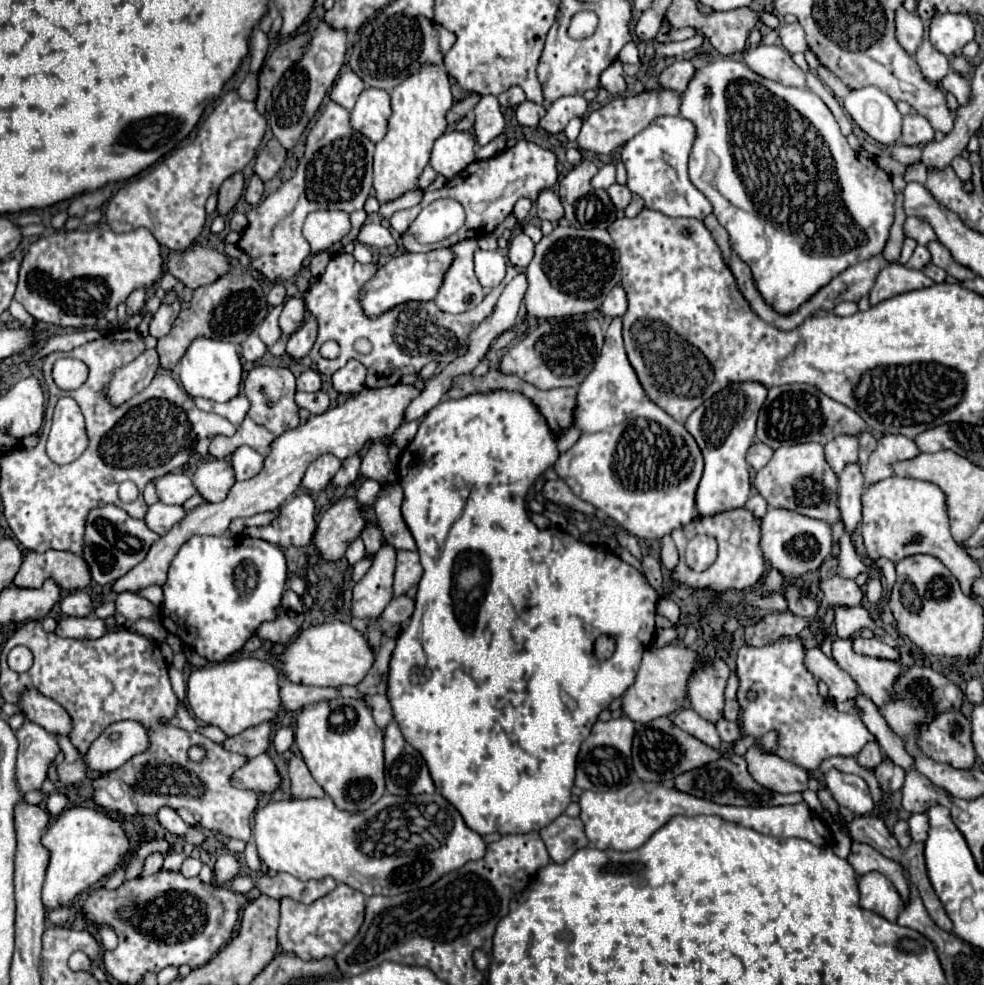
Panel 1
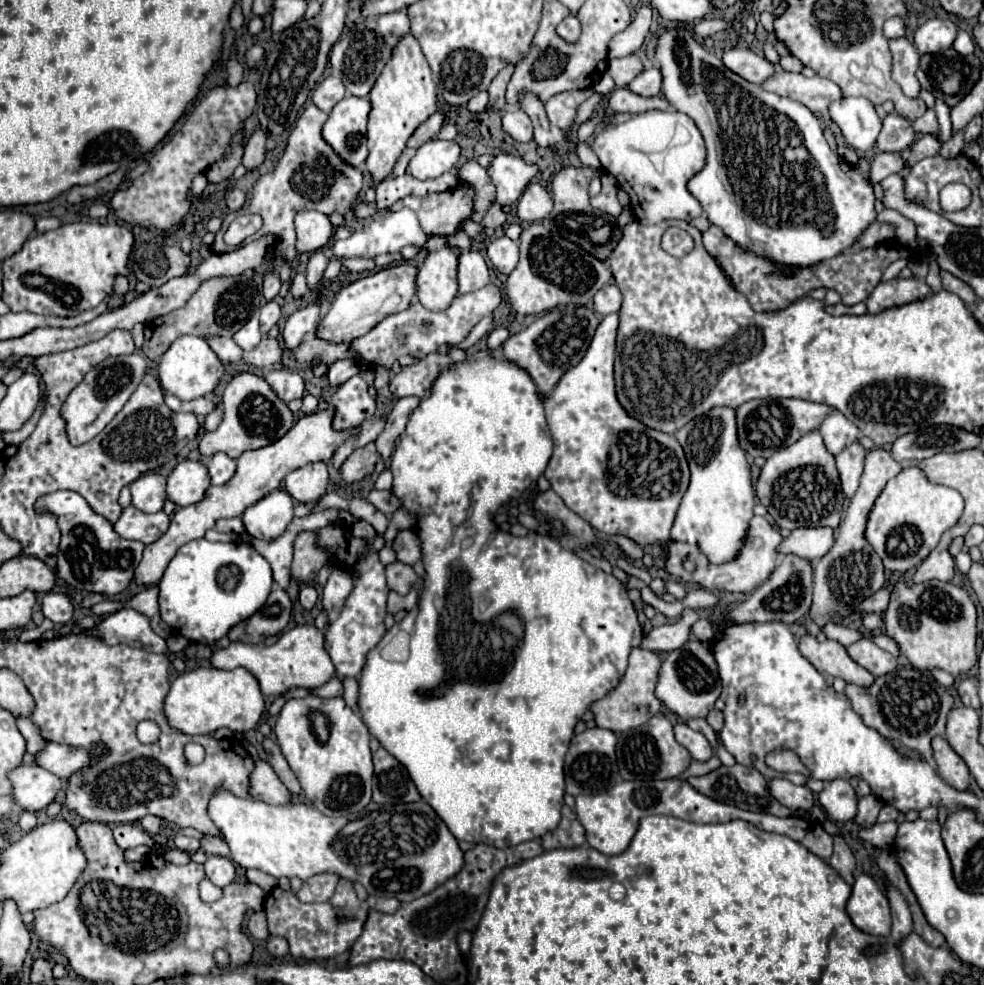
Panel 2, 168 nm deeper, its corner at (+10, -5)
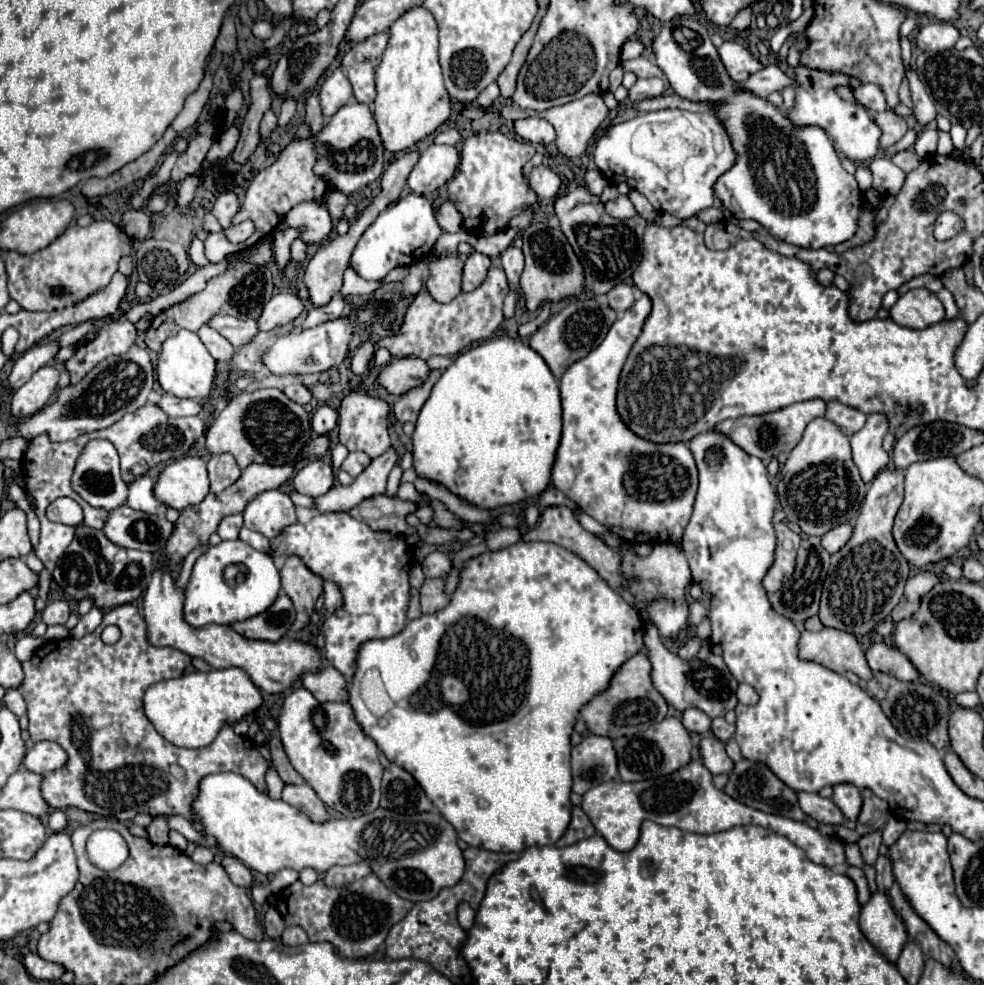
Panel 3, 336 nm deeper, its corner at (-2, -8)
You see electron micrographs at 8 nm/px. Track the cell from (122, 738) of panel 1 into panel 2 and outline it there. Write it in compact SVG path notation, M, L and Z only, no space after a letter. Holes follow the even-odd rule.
M48 743L48 747L36 755L36 761L40 767L58 775L60 779L68 779L72 777L72 773L88 769L88 765L94 765L96 759L104 755L108 755L108 747L104 743L96 743L90 749L76 749L70 745Z

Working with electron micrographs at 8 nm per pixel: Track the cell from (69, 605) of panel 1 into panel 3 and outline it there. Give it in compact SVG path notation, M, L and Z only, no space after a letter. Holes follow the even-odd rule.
M56 600L56 602L50 602L44 610L42 610L42 622L46 626L52 626L52 624L66 624L70 616L70 608L66 604L66 600Z

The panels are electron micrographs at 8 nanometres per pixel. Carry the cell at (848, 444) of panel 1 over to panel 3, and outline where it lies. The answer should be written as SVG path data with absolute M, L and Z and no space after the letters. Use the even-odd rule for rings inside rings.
M830 400L828 408L826 408L826 418L832 420L834 424L838 424L848 436L852 436L854 432L858 432L864 426L868 416L852 406L838 402L838 400Z

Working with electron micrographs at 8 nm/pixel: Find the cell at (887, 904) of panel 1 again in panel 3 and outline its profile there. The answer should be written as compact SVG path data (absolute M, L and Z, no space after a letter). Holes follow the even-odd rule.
M876 892L860 912L860 930L868 942L892 964L898 960L904 944L908 942L908 932L900 916L892 910L888 896Z

